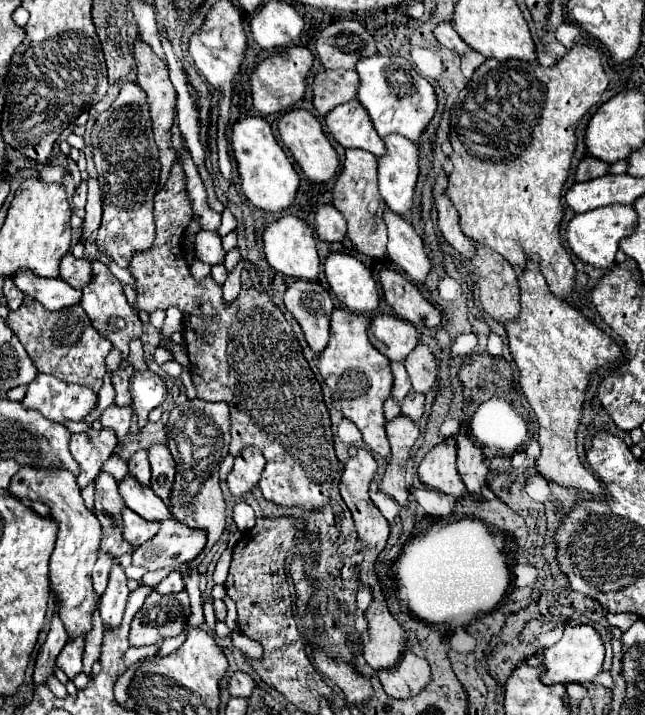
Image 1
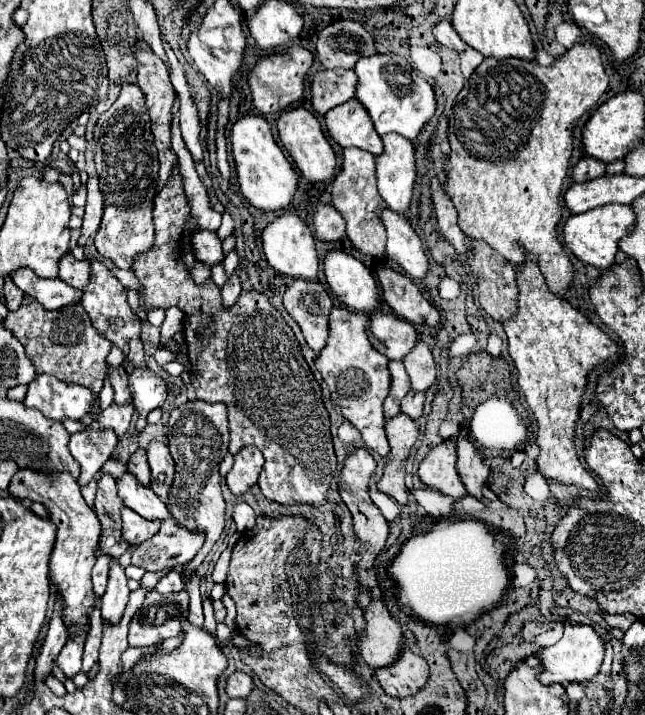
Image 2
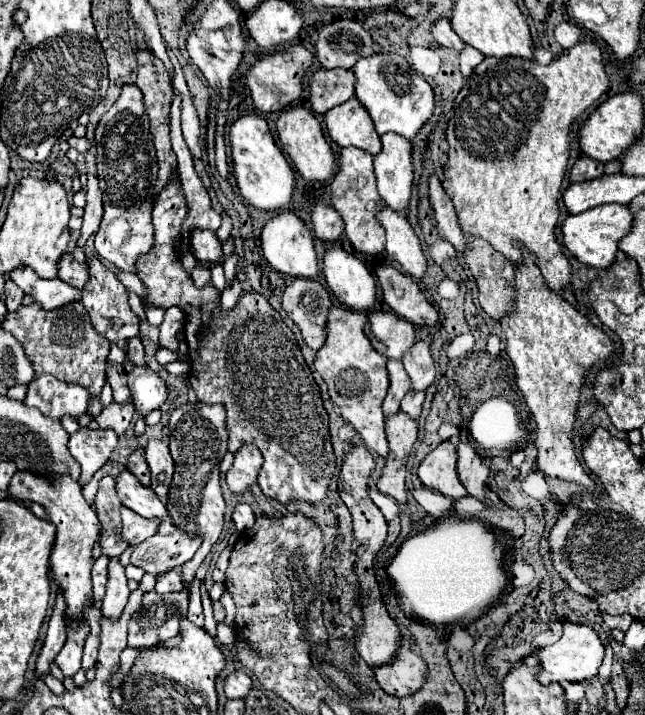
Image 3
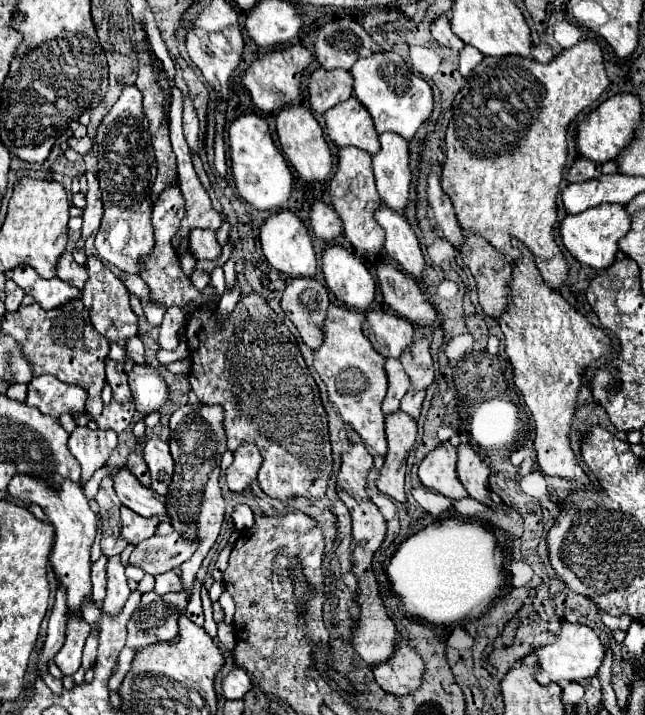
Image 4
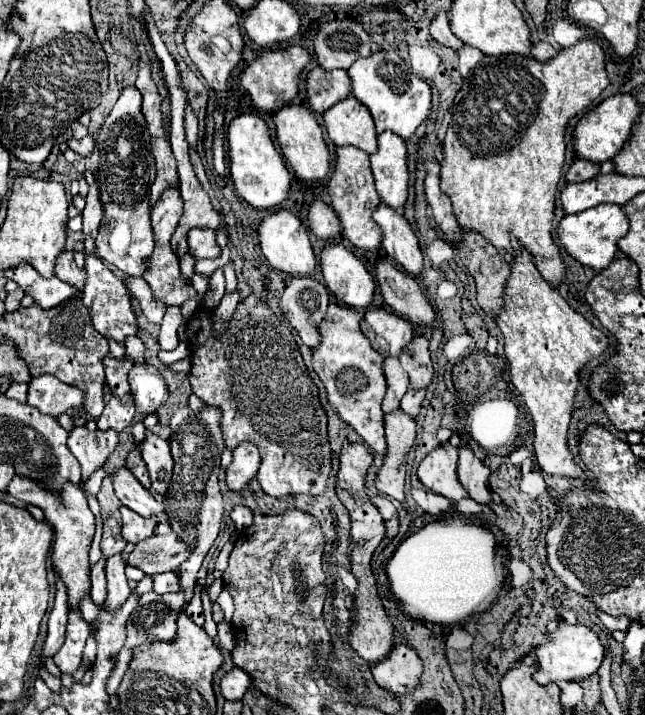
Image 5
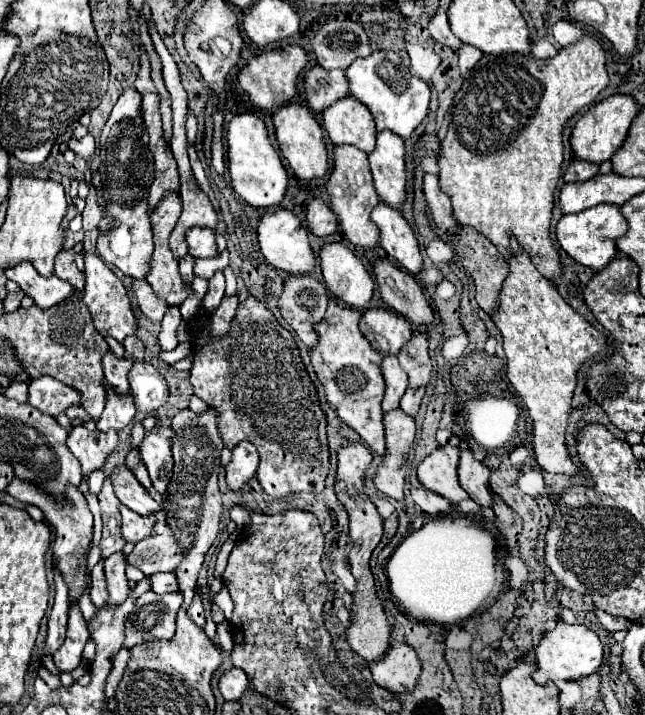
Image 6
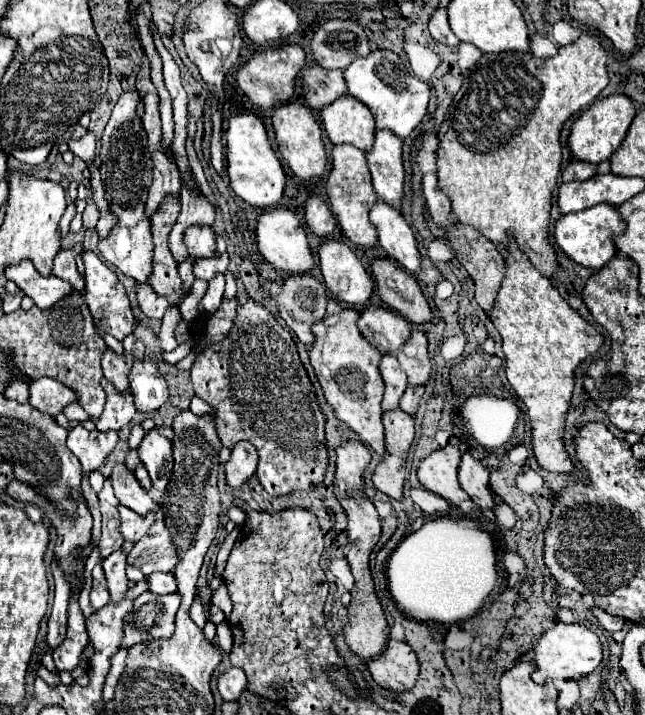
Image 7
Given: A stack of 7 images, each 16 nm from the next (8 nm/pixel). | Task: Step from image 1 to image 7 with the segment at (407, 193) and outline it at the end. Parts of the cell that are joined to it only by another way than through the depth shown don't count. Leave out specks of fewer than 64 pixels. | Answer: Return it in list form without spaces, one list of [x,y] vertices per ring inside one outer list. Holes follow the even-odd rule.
[[[388,130],[376,132],[374,148],[366,154],[378,198],[394,208],[400,208],[404,200],[406,172],[402,154],[402,138]]]

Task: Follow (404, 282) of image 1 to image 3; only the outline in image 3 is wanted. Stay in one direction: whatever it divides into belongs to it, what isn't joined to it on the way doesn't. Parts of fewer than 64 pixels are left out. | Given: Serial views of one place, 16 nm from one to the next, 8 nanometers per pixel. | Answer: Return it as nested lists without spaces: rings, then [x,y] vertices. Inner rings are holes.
[[[380,266],[376,270],[382,288],[384,302],[404,320],[414,326],[436,326],[438,310],[422,296],[420,288],[410,276],[404,276],[392,266]]]

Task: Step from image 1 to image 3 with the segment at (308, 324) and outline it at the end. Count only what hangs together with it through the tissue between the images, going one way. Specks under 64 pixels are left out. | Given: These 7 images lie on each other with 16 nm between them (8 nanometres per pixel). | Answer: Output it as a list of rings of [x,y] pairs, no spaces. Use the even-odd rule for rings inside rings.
[[[296,278],[288,284],[282,306],[298,324],[304,342],[318,352],[326,342],[326,320],[332,306],[328,290],[316,280]]]

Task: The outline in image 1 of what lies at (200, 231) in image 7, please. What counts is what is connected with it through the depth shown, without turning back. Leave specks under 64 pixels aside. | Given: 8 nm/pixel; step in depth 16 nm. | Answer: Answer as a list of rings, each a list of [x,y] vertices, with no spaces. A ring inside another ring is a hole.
[[[198,232],[196,236],[196,246],[194,246],[194,252],[196,256],[202,260],[202,262],[208,262],[210,266],[216,266],[216,264],[224,264],[224,248],[222,248],[222,240],[216,232]]]

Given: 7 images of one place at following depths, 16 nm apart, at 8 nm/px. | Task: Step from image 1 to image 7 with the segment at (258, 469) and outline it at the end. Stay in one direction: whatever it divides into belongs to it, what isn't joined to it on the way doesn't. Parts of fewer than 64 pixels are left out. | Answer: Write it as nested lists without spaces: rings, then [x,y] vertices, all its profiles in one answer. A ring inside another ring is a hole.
[[[248,442],[236,444],[236,448],[232,448],[230,462],[226,464],[226,482],[228,482],[228,486],[238,490],[244,482],[248,482],[252,478],[252,474],[256,474],[256,468],[258,468],[256,448]]]

